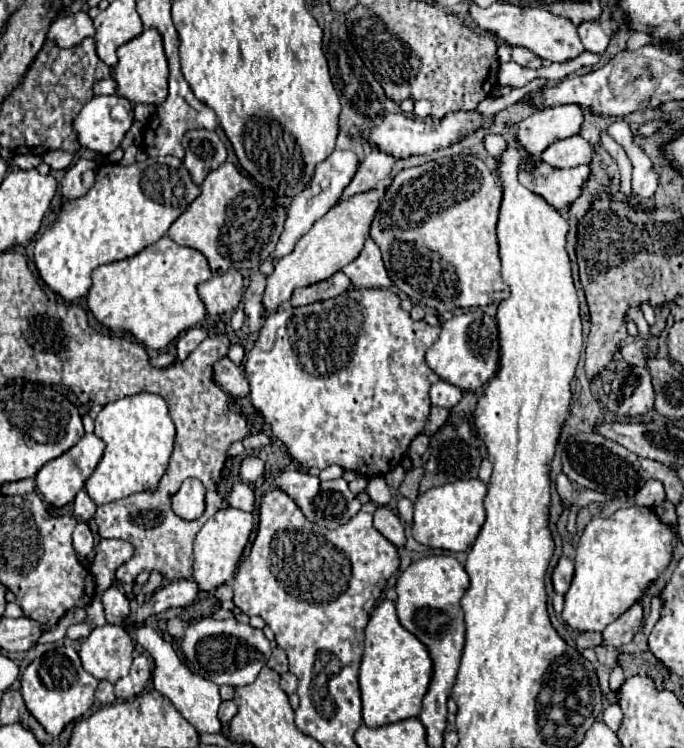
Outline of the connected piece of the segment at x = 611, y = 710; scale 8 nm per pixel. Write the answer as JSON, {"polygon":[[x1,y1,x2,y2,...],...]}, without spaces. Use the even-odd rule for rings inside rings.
{"polygon":[[611,704,611,706,607,706,607,708,603,710,603,722,605,722,613,732,617,732,617,728,619,728,619,724,621,724,621,718,623,718,623,714,621,714,619,704]]}

